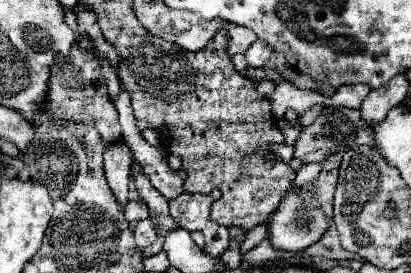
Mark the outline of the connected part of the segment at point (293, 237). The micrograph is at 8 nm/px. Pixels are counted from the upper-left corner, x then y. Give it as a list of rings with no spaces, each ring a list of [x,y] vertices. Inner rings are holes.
[[[285,191],[277,209],[269,215],[267,229],[269,229],[271,245],[279,251],[291,251],[291,253],[297,253],[307,249],[309,245],[315,245],[329,229],[329,221],[319,207],[321,203],[315,197],[305,197],[303,201],[303,197],[295,197],[295,191]]]

